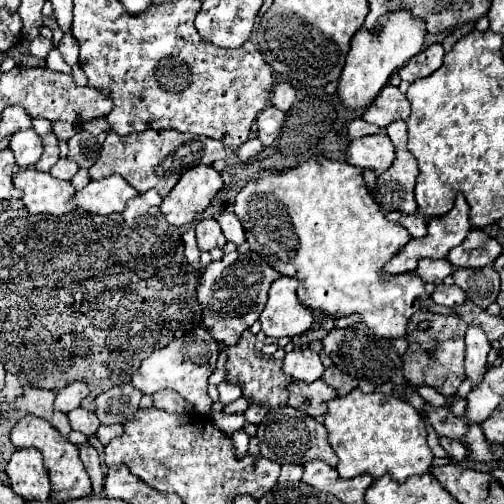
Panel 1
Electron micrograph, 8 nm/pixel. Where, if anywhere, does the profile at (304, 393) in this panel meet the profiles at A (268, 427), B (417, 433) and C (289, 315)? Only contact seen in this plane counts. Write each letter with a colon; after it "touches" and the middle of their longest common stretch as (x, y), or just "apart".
A: touches (303, 413)
B: touches (326, 408)
C: apart

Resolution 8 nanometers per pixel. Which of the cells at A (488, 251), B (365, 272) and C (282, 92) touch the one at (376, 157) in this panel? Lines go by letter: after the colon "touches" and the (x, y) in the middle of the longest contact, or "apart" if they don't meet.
A: apart
B: touches (353, 164)
C: apart

